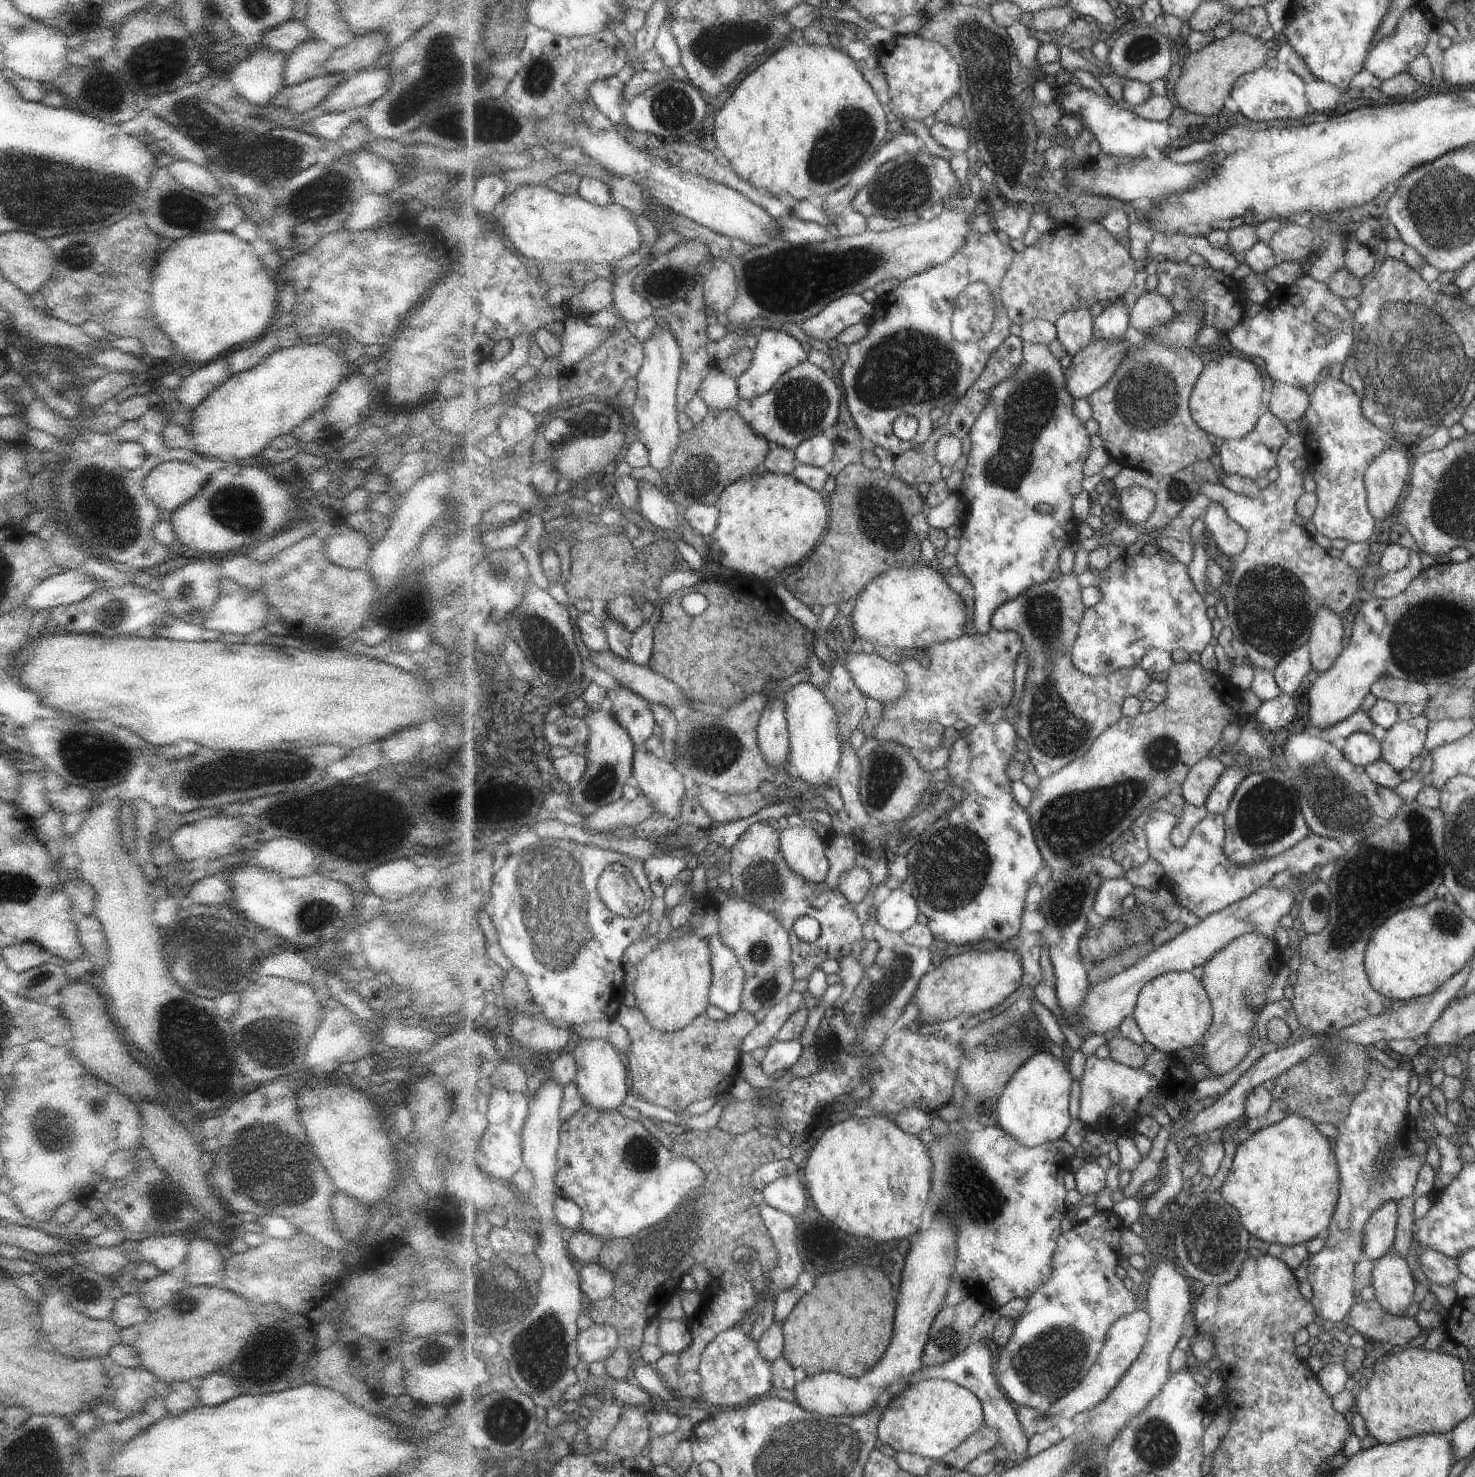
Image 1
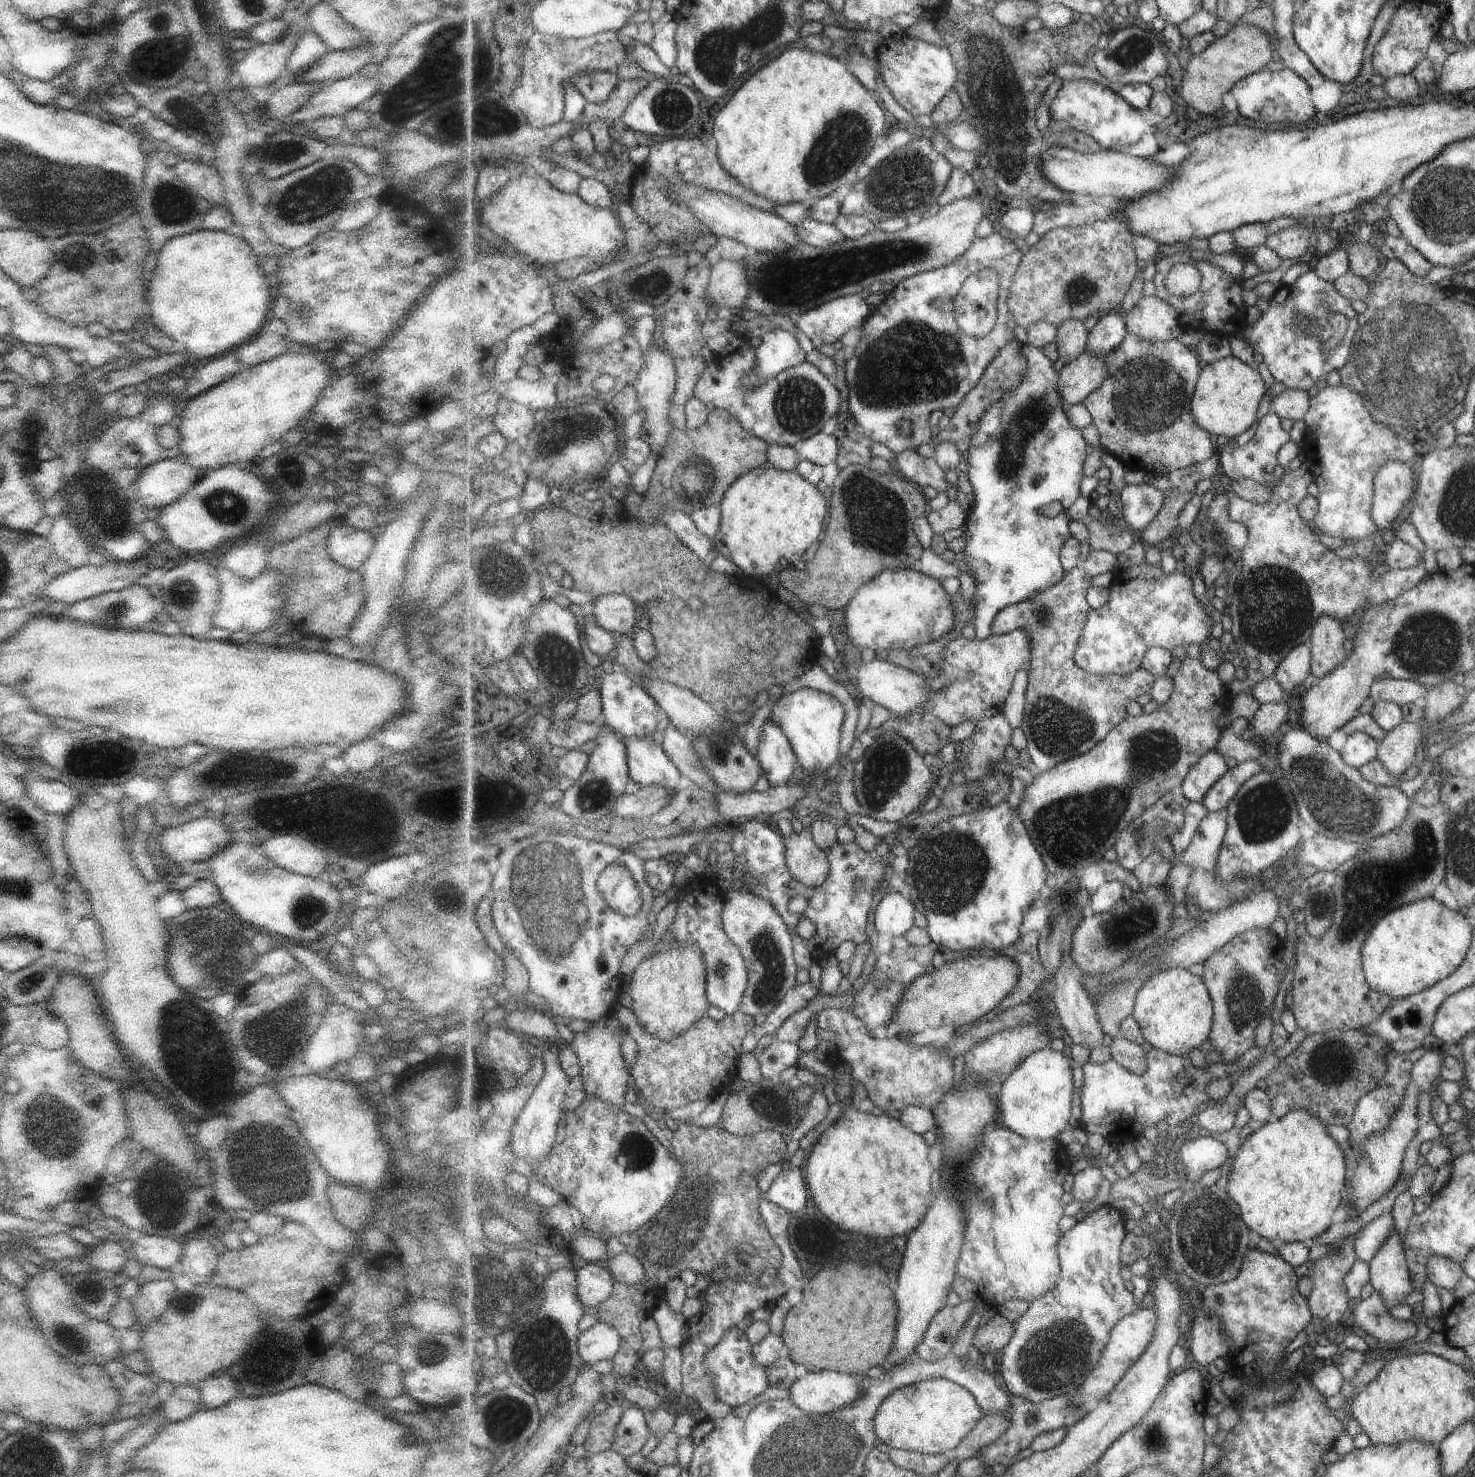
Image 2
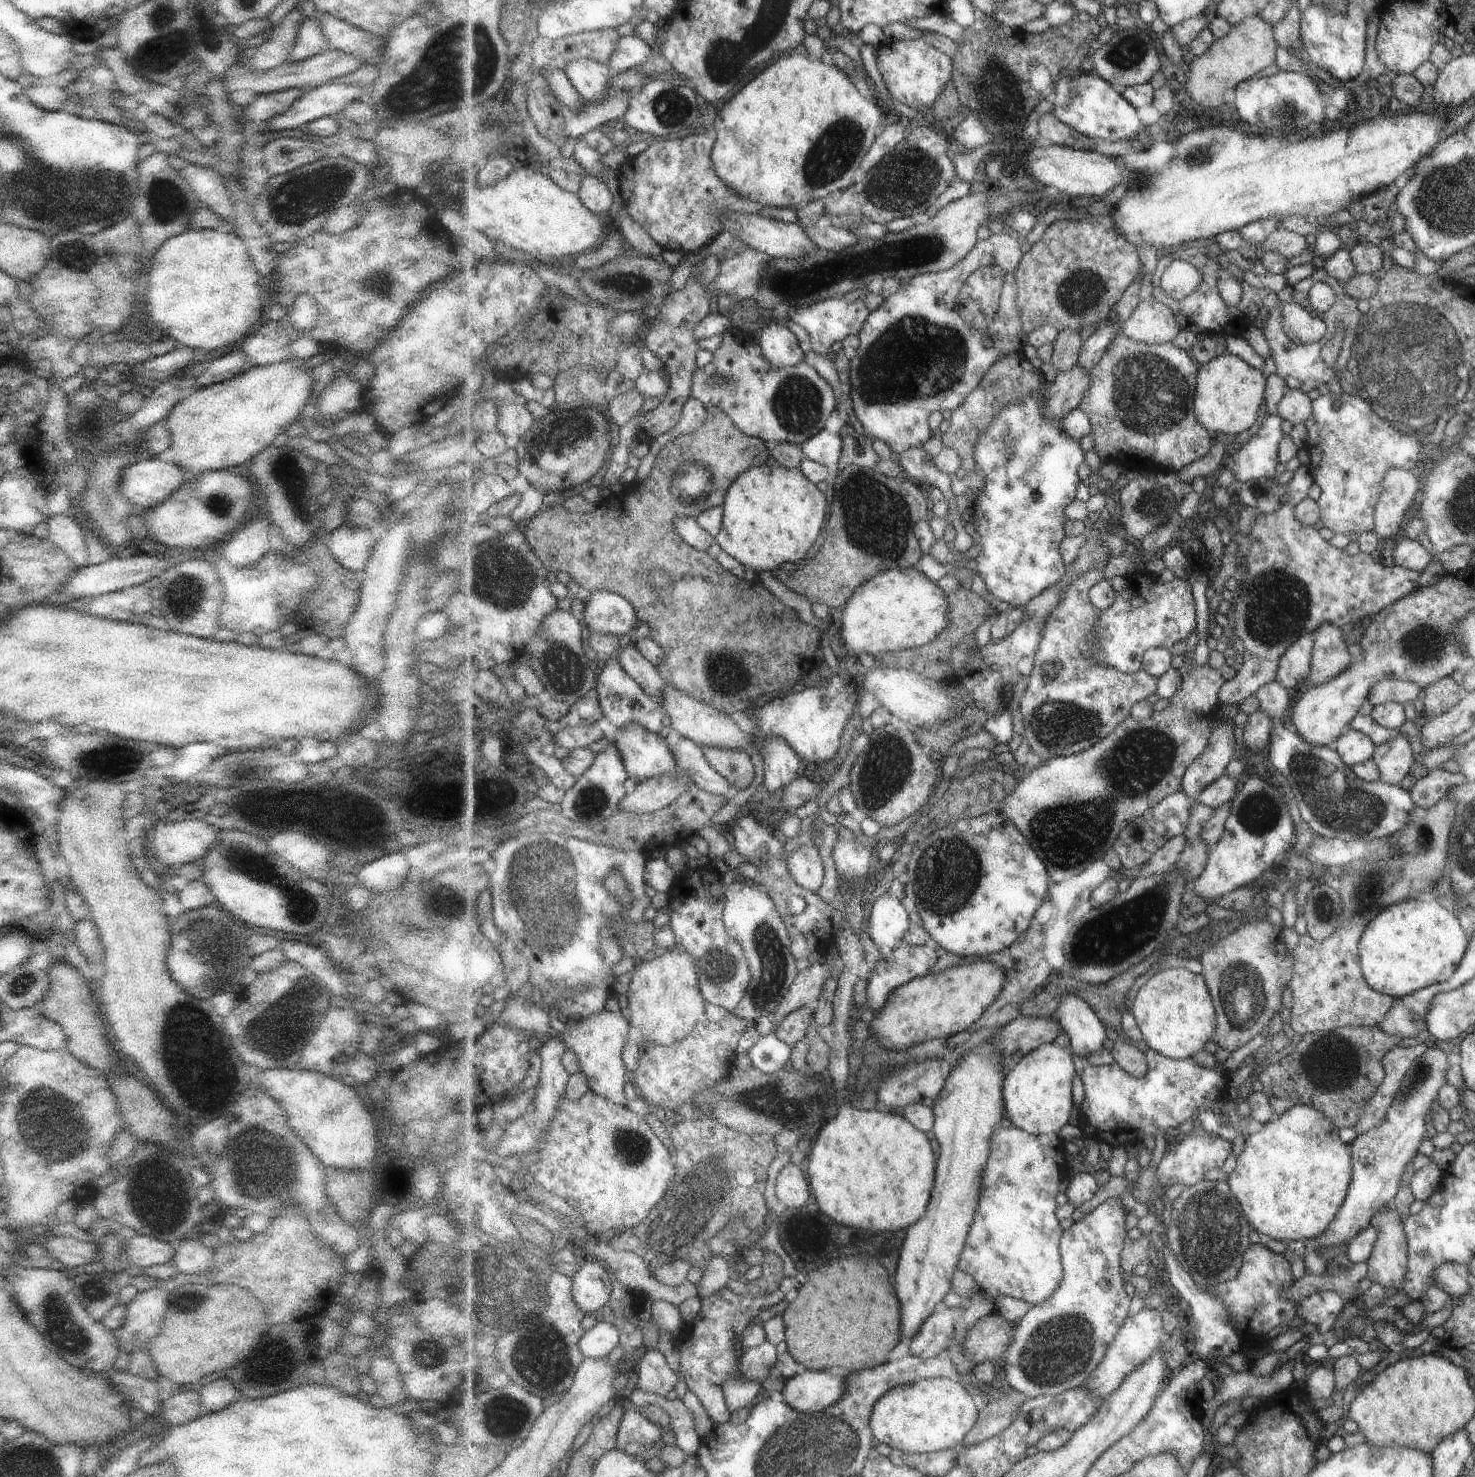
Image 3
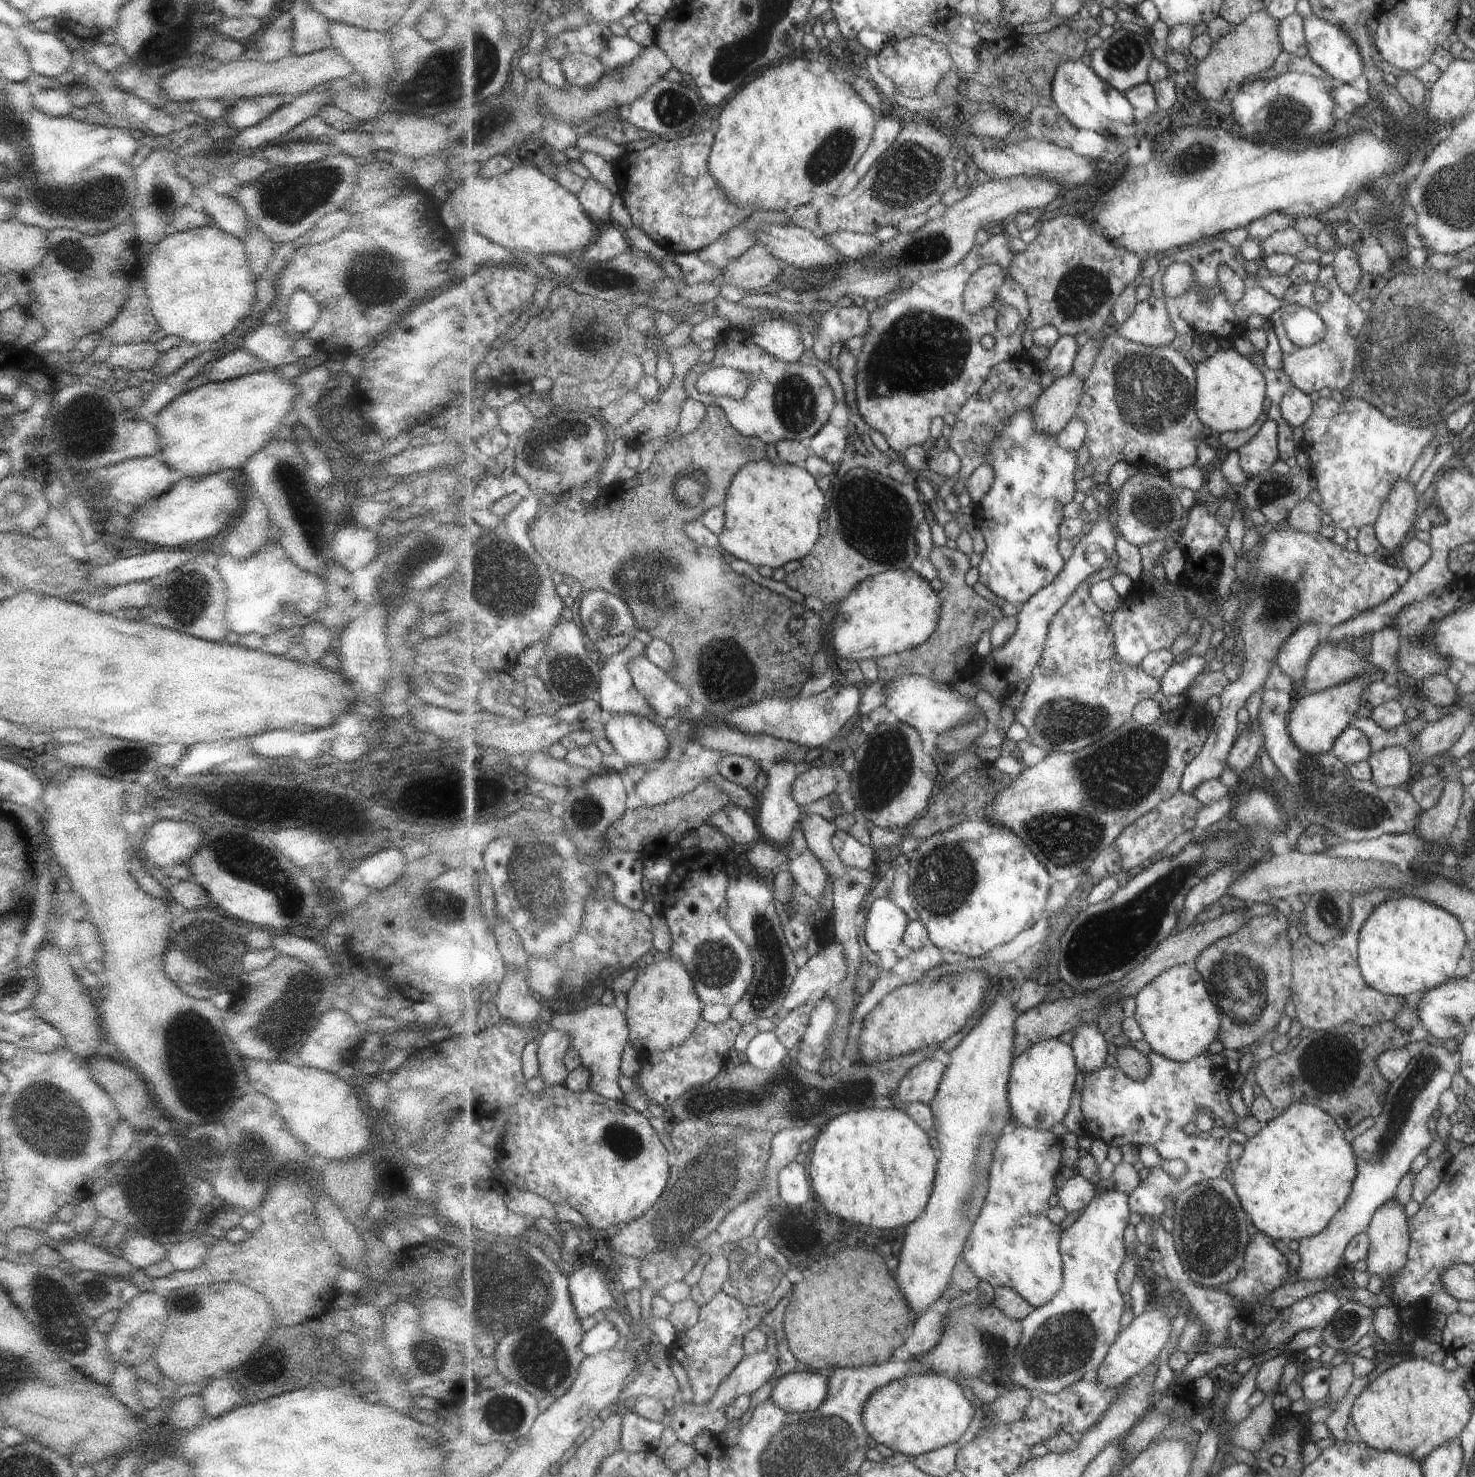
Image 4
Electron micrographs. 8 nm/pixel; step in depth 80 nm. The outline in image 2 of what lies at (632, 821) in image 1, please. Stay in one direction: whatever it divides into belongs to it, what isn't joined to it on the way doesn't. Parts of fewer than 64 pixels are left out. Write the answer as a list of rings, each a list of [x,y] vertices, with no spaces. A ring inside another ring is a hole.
[[[659,785],[640,787],[634,793],[625,793],[616,802],[609,815],[628,819],[644,819],[665,808],[675,795],[675,793],[670,793],[668,788]]]

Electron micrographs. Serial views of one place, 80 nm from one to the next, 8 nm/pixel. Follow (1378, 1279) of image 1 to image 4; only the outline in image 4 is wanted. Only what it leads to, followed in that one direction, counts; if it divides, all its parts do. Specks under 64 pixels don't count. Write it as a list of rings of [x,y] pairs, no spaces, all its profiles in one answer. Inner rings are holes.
[[[1391,1198],[1385,1201],[1383,1205],[1377,1208],[1376,1212],[1372,1214],[1369,1221],[1366,1233],[1369,1239],[1369,1246],[1365,1259],[1366,1272],[1369,1275],[1377,1275],[1382,1280],[1387,1280],[1395,1273],[1399,1273],[1403,1268],[1405,1260],[1405,1252],[1408,1252],[1407,1244],[1407,1229],[1405,1228],[1405,1213],[1404,1207],[1395,1199]]]

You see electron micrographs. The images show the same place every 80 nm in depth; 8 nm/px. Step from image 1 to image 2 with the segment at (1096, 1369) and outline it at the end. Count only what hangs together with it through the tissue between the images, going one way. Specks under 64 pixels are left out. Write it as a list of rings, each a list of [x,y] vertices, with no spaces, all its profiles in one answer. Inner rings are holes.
[[[1153,1308],[1137,1309],[1135,1313],[1131,1313],[1128,1317],[1120,1320],[1112,1330],[1112,1336],[1104,1348],[1104,1353],[1101,1355],[1096,1368],[1092,1370],[1092,1373],[1089,1374],[1078,1390],[1072,1393],[1072,1403],[1075,1406],[1091,1410],[1104,1398],[1107,1398],[1116,1389],[1121,1378],[1140,1360],[1148,1346],[1152,1344],[1157,1325],[1159,1325],[1159,1318]]]

